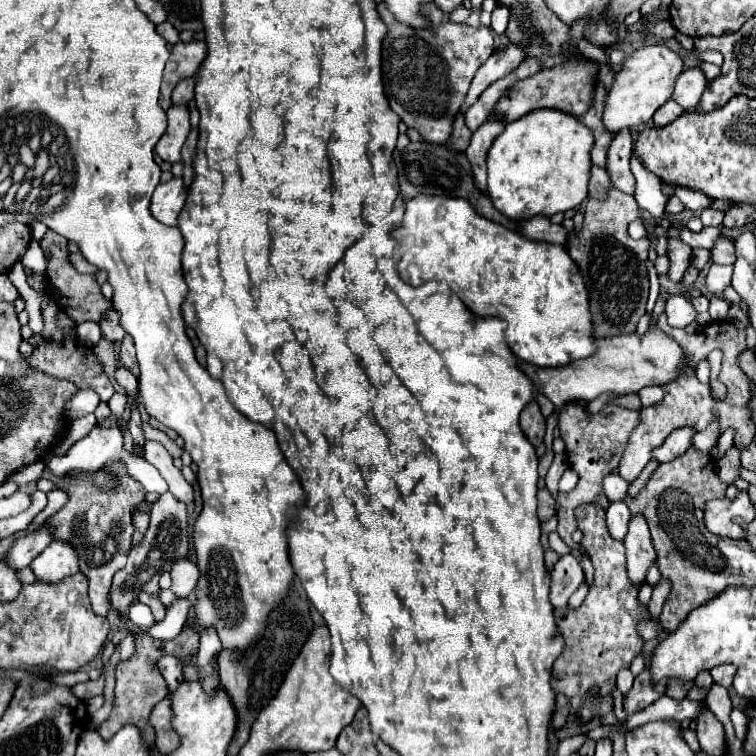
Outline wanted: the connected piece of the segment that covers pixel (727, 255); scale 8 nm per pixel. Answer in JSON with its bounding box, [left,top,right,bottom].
[712,236,736,264]

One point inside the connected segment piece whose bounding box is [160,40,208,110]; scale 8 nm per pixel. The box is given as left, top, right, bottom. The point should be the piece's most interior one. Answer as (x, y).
(185, 59)

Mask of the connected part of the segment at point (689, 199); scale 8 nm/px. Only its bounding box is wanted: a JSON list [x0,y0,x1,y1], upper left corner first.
[674,186,712,212]

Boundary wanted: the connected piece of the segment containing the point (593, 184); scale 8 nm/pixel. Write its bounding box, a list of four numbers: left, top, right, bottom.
[590,166,612,200]

